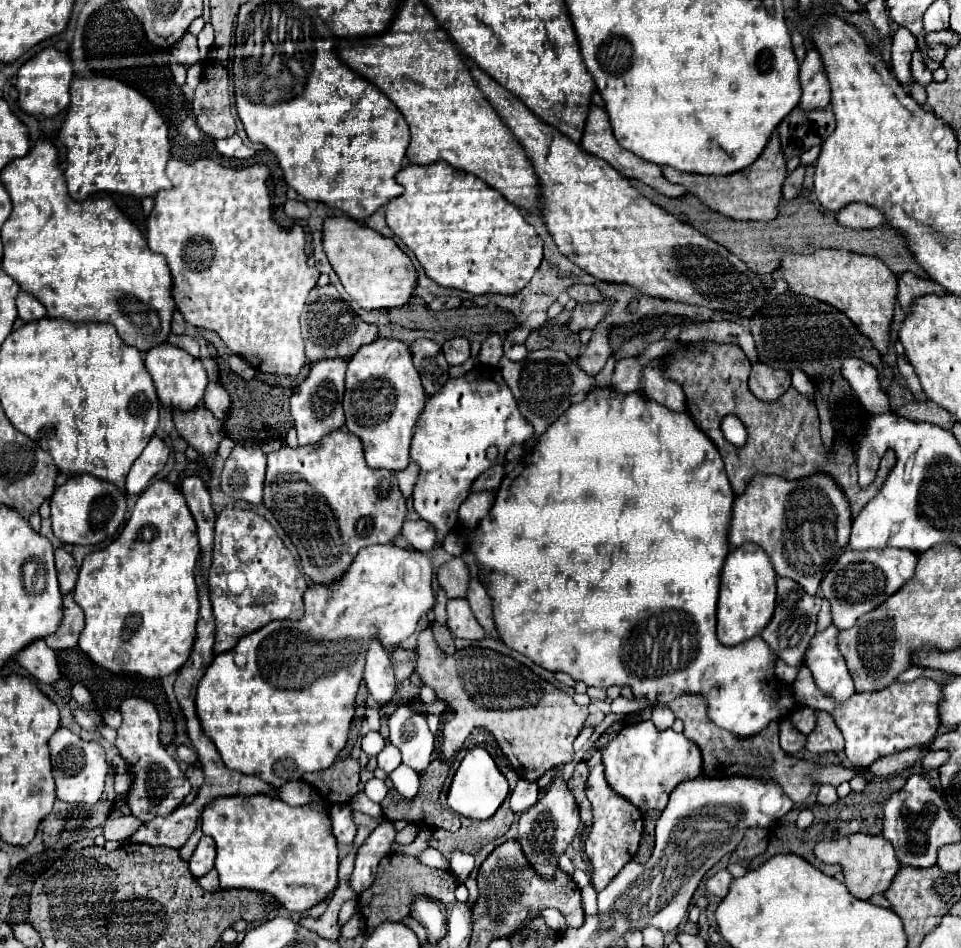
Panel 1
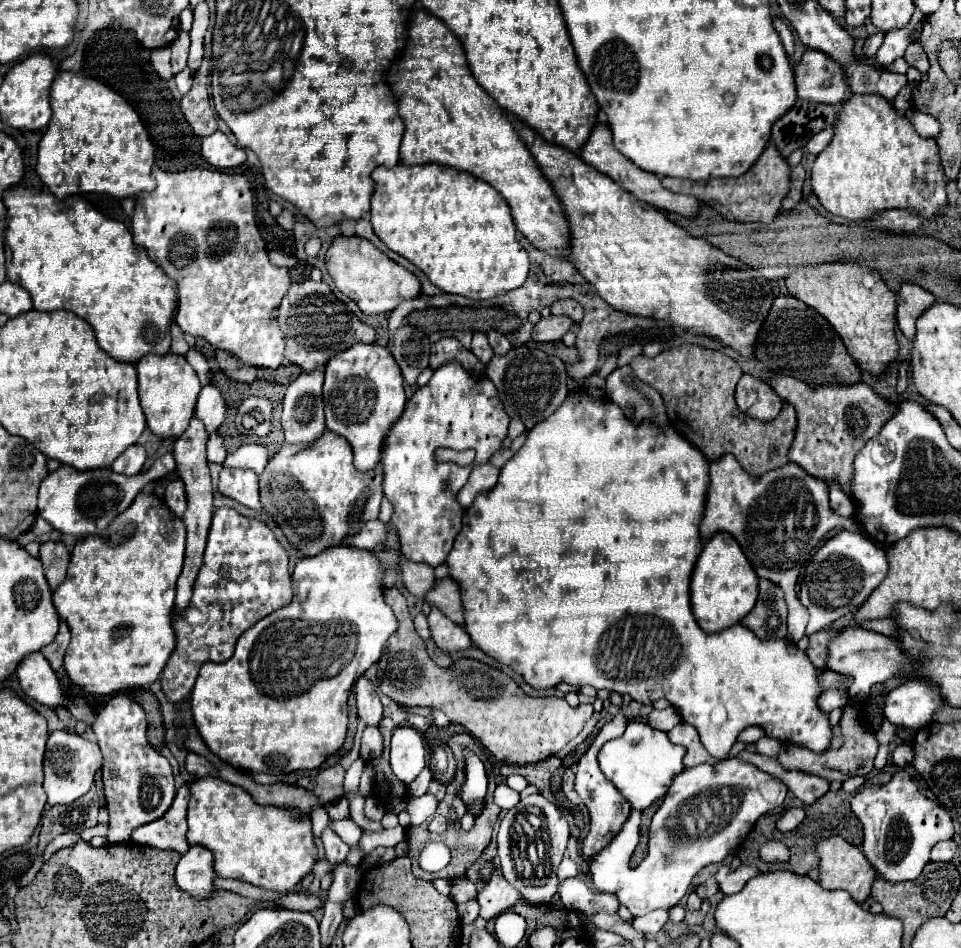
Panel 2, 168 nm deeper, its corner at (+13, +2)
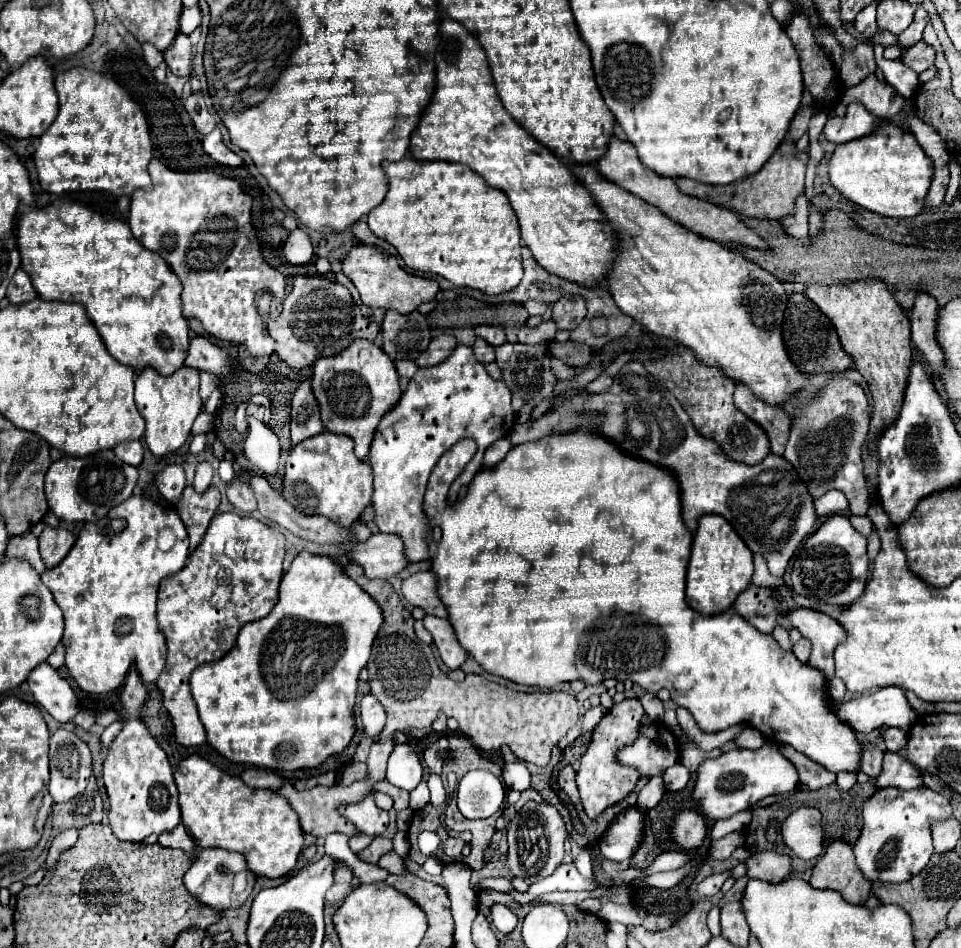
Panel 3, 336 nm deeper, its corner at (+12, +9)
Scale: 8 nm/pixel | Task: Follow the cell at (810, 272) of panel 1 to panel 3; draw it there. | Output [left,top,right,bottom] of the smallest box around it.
[807,279,911,489]

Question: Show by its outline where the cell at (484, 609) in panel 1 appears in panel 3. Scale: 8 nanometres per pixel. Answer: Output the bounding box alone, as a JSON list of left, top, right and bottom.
[401,571,447,617]

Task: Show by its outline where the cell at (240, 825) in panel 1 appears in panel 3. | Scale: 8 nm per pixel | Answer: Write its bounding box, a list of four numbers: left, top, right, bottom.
[173,755,303,877]

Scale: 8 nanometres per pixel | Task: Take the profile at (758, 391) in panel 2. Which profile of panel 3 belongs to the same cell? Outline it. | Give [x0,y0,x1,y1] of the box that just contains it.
[735,385,791,455]

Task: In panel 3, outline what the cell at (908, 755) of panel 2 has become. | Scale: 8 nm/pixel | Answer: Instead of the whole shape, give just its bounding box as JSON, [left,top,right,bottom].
[883,727,907,751]

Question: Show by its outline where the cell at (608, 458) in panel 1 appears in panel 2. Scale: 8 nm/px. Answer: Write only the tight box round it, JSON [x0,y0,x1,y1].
[446,388,832,758]

